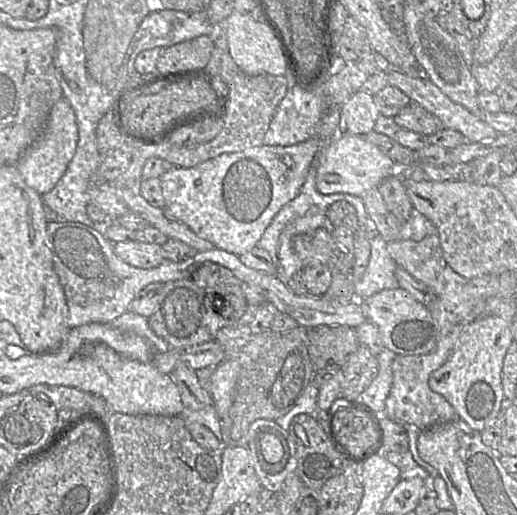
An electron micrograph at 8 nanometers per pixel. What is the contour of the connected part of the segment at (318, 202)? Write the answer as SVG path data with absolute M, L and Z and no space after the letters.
M318 153L314 157L309 167L306 180L299 194L280 209L280 211L271 221L270 225L264 231L256 246L269 252L277 267L277 277L285 284L287 284L291 277L293 277L296 273L304 268L302 261L293 250L293 237L298 234L307 233L318 228L325 228L332 232L333 228L335 227L333 227L332 223L330 222L327 211L333 203L341 200L348 202L356 210L359 227L371 228L371 221L367 215L362 198L346 193L325 195L319 192L316 186L317 169Z

